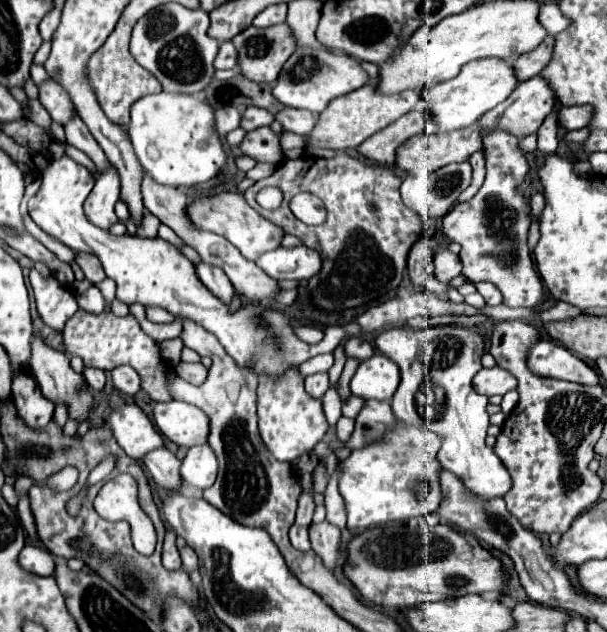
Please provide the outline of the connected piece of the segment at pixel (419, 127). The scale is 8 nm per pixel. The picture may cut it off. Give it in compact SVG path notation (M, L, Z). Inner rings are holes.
M423 107L403 115L399 121L391 123L387 129L379 131L375 137L369 137L359 145L359 153L365 155L371 161L377 161L379 165L393 165L395 163L395 149L405 143L407 139L421 135L421 133L435 133L437 127L429 117L427 125L427 111Z

